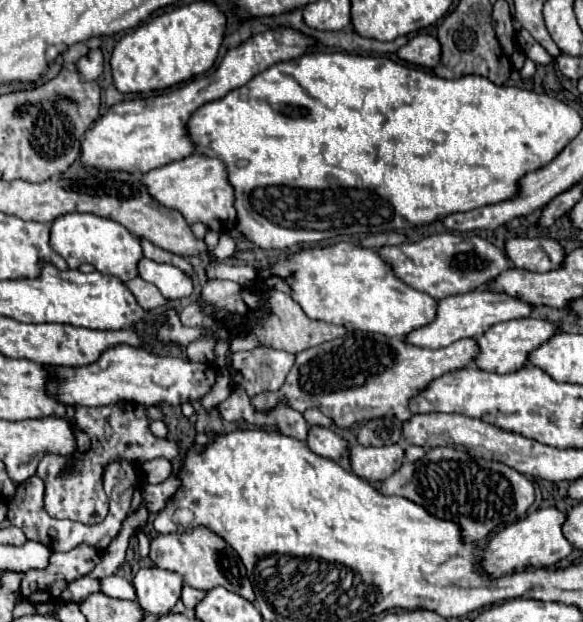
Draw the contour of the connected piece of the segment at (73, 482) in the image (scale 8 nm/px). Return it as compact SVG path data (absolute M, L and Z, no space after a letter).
M126 403L118 405L106 405L106 407L78 407L76 419L72 423L78 449L74 451L72 459L78 461L72 471L66 471L66 463L70 457L58 457L58 455L46 455L38 465L38 477L46 481L46 497L50 501L66 501L66 511L70 511L72 521L80 521L84 525L98 525L108 515L108 497L102 489L102 469L106 463L116 459L128 459L136 465L142 465L144 461L166 457L166 459L178 459L182 455L180 445L176 441L168 439L156 439L150 429L150 421L146 421L146 413L142 405L130 407Z

